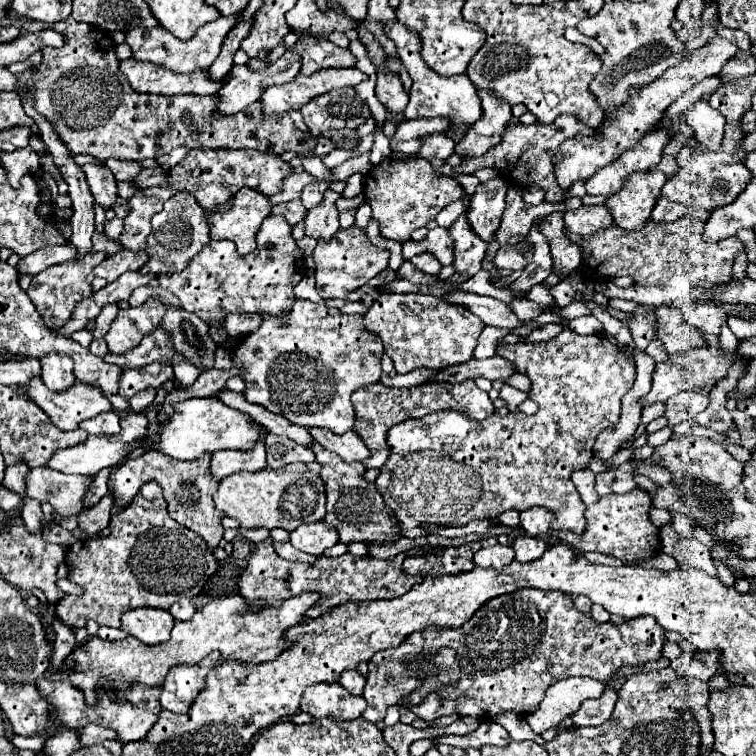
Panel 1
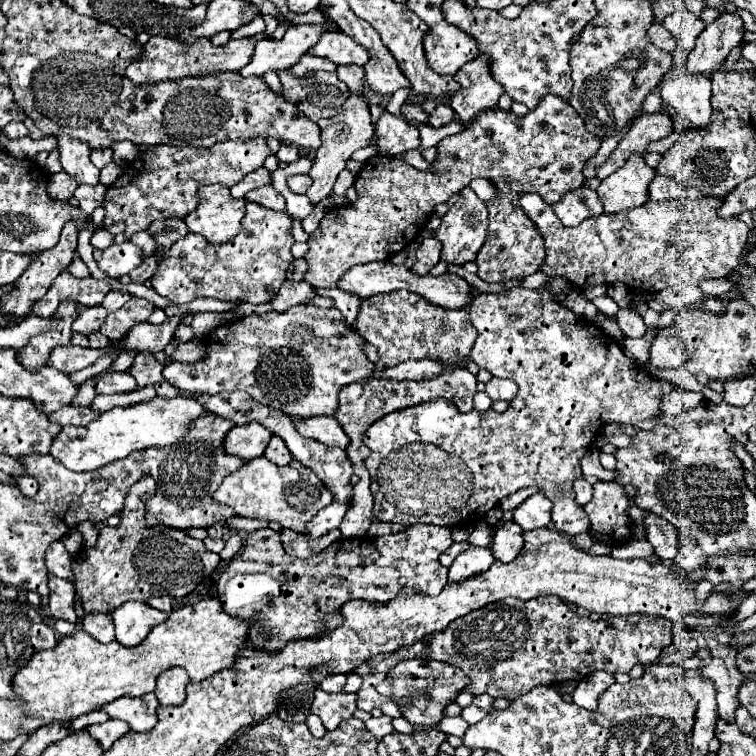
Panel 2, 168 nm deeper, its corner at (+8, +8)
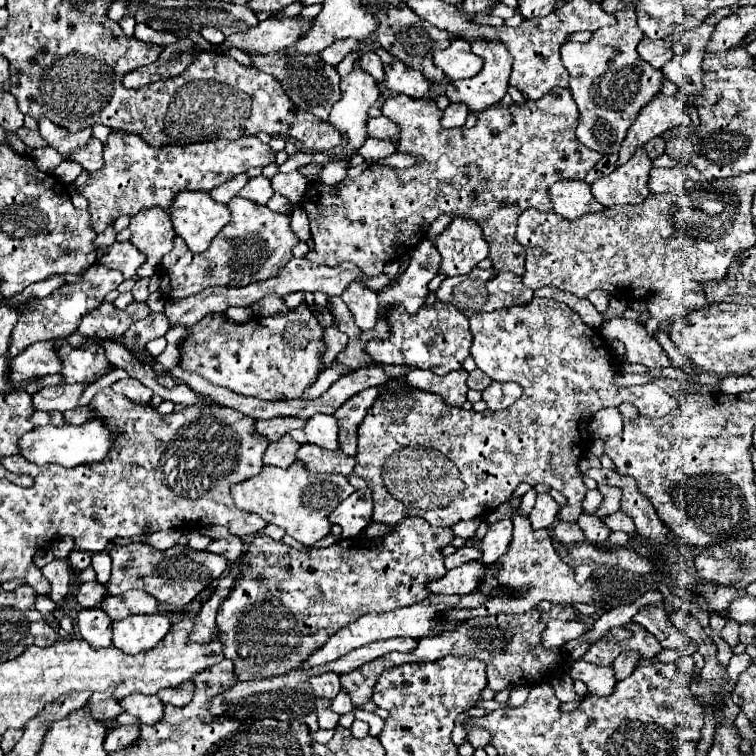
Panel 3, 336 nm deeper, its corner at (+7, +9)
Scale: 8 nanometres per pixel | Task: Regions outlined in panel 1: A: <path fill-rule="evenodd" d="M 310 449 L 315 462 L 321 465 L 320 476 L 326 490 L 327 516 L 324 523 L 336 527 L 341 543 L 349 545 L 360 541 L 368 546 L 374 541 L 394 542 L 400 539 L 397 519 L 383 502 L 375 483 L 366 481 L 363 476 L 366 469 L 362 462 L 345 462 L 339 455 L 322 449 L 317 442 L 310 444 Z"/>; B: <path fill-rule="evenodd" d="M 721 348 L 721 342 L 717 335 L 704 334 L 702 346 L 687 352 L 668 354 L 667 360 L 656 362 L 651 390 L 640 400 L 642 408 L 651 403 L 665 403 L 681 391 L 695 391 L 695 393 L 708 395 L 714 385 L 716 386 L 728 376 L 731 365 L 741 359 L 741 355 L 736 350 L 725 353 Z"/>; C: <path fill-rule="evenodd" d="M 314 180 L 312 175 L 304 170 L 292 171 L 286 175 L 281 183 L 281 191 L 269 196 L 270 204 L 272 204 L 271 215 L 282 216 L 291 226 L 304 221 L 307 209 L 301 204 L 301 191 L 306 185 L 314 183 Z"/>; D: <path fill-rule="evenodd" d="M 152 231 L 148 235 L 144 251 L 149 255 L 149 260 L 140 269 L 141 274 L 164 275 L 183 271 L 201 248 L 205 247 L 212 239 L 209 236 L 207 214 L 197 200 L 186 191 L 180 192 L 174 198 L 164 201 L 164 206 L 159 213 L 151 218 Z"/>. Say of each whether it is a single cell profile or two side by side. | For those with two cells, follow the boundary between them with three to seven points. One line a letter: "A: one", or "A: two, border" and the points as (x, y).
A: one
B: one
C: two, border (299, 199), (287, 200), (272, 205)
D: one

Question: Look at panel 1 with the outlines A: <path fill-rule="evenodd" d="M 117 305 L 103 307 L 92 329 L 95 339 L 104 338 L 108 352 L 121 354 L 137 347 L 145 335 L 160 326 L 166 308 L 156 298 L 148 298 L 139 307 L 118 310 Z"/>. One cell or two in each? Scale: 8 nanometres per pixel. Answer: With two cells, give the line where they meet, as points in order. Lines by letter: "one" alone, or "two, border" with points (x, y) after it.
A: two, border (118, 310), (110, 324), (104, 337)

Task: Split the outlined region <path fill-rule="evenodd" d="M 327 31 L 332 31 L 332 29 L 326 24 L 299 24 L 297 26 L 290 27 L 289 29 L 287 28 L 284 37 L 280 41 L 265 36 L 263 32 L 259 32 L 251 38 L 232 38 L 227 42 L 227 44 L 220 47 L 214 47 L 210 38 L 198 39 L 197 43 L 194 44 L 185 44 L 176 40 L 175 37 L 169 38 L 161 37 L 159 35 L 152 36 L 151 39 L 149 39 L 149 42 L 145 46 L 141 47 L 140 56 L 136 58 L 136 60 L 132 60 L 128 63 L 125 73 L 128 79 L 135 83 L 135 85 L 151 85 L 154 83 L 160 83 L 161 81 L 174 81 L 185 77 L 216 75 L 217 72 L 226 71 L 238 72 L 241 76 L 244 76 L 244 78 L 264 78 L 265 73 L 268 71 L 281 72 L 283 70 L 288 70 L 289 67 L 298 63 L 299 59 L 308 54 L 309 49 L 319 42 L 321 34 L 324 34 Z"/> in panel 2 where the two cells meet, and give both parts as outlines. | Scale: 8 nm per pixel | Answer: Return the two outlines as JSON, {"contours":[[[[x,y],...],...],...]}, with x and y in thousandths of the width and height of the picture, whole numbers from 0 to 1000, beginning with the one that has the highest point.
{"contours":[[[[396,32],[380,37],[370,54],[358,49],[343,52],[329,83],[325,83],[315,97],[323,103],[349,103],[354,94],[381,93],[394,83],[398,75],[407,71],[409,65],[422,56],[425,45],[433,41],[439,38],[431,32]]],[[[343,42],[332,50],[307,50],[300,58],[283,62],[278,50],[262,52],[257,58],[245,58],[231,49],[201,48],[197,56],[187,62],[185,74],[169,83],[165,97],[179,112],[200,112],[245,102],[286,99],[287,95],[315,95],[329,83],[340,54],[352,49],[348,42]]]]}

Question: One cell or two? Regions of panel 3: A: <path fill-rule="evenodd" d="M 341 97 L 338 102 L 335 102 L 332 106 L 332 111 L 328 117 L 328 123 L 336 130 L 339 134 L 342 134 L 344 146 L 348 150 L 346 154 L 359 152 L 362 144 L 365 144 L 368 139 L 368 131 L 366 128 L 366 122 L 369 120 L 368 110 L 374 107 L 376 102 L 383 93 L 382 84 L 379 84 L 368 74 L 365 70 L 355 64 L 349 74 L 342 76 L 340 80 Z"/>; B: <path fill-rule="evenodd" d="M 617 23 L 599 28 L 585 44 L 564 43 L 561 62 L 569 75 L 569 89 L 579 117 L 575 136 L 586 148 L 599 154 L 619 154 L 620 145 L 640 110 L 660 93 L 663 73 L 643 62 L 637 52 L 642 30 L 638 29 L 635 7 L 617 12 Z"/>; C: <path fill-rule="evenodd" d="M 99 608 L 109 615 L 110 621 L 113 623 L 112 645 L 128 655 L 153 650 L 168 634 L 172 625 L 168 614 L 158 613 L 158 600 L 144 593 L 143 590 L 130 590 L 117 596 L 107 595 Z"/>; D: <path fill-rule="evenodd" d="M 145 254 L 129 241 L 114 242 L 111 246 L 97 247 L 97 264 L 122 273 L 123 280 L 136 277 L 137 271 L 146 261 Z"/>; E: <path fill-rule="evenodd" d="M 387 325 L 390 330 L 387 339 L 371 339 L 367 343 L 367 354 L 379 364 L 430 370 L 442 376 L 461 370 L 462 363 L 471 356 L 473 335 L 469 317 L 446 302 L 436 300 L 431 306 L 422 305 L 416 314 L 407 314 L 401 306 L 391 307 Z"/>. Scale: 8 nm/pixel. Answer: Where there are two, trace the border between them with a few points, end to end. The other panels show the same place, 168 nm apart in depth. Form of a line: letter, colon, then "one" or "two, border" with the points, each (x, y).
A: one
B: one
C: two, border (157, 613), (132, 614), (112, 622)
D: one
E: one

